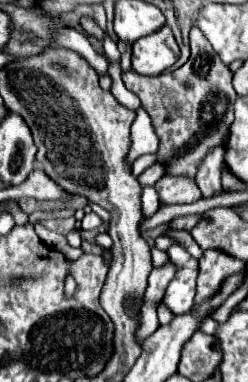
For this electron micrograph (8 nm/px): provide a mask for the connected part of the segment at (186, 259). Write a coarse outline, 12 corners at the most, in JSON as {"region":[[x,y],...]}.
{"region":[[180,244],[168,250],[176,276],[164,304],[174,312],[192,312],[198,260]]}

